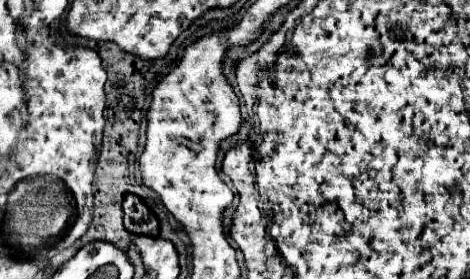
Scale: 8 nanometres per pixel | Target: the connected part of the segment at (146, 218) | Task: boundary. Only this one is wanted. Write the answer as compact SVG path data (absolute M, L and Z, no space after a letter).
M124 195L124 227L134 235L158 235L160 225L156 215L146 209L138 195Z

